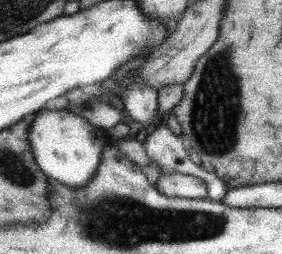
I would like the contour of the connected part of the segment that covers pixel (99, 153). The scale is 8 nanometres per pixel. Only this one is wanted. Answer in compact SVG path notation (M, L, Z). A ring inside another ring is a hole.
M45 110L34 115L29 138L35 158L49 179L79 188L87 184L98 171L106 147L107 132L69 110Z

